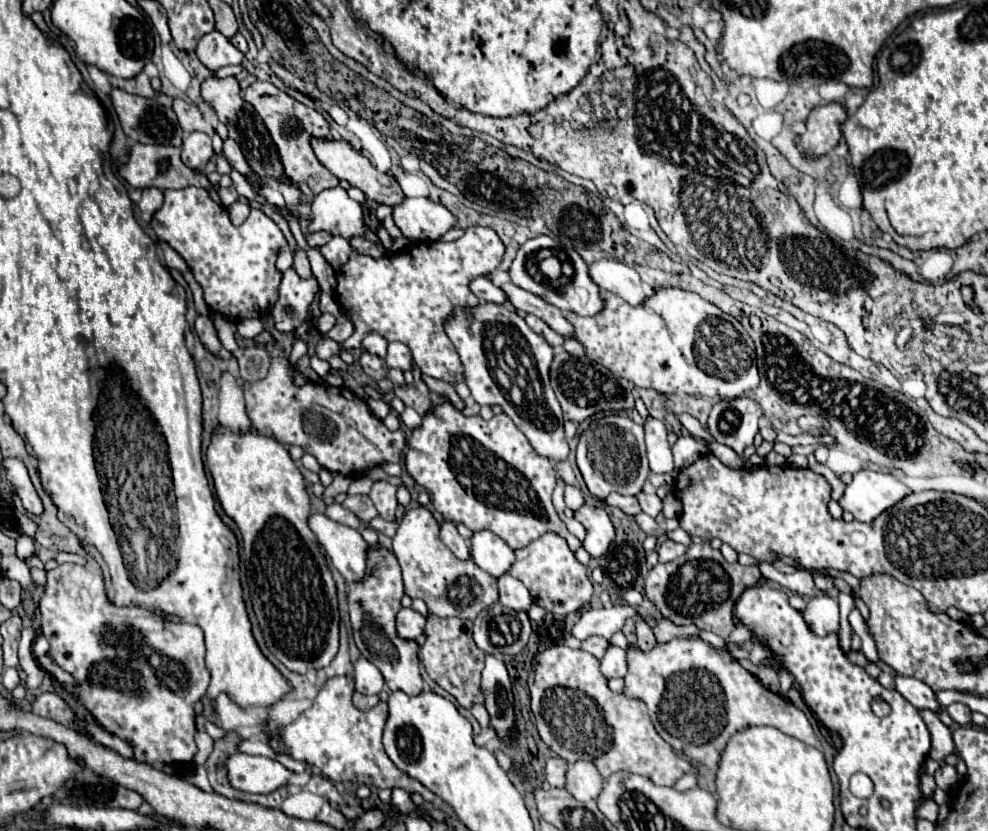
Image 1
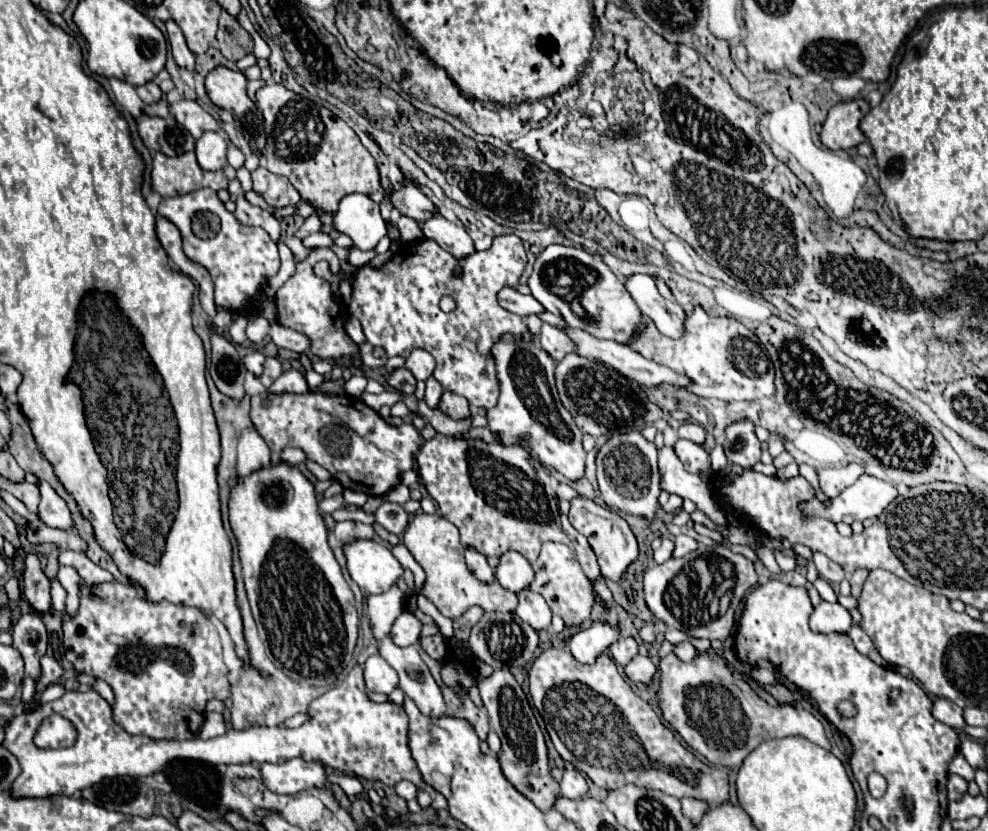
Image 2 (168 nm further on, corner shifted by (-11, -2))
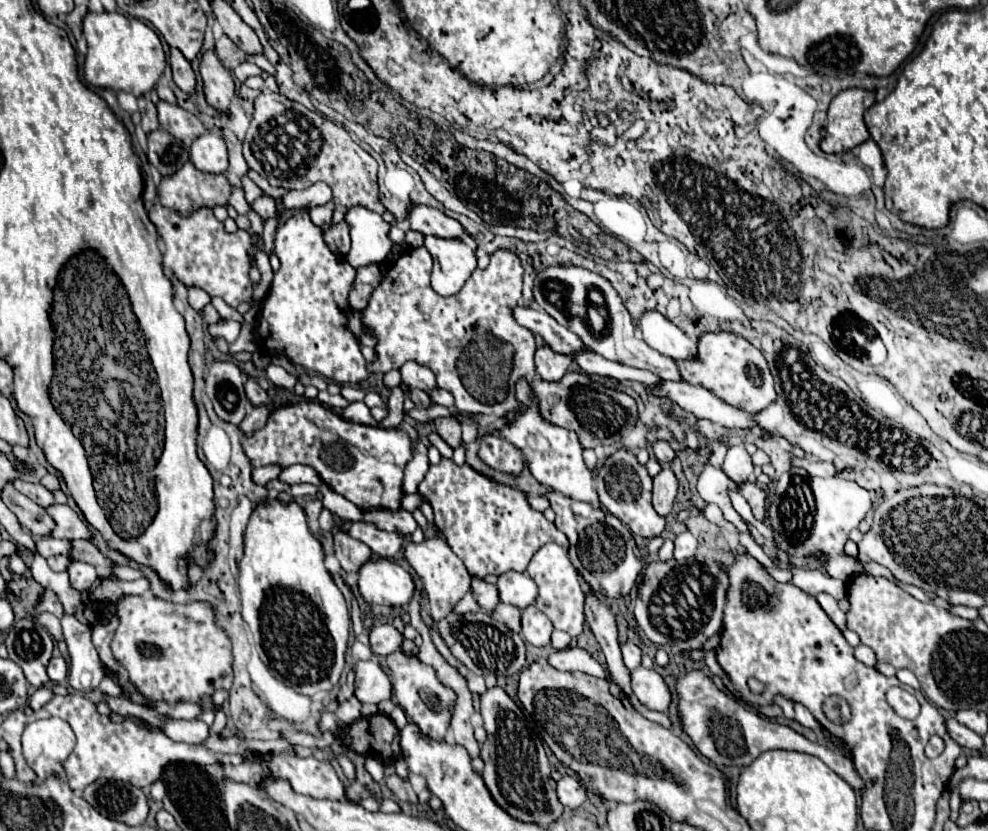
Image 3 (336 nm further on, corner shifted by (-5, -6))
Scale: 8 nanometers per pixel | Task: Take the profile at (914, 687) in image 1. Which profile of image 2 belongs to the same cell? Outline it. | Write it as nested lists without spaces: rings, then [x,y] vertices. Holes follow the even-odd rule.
[[[944,697],[932,699],[932,715],[938,721],[942,721],[942,723],[954,727],[954,729],[964,729],[964,725],[966,725],[964,717],[962,717],[962,709],[956,703],[952,703],[950,699],[944,699]]]

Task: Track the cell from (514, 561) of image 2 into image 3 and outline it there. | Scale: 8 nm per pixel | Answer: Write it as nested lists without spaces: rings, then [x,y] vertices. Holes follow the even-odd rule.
[[[508,571],[498,577],[498,591],[502,603],[514,605],[518,609],[534,605],[538,597],[538,585],[526,573],[516,573],[516,571]]]

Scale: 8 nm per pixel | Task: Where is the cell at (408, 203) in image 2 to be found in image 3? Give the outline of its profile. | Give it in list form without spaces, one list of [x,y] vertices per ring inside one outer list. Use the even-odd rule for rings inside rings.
[[[414,205],[408,211],[408,221],[410,227],[414,231],[420,231],[422,235],[434,235],[442,239],[462,239],[462,235],[466,233],[456,219],[426,205]]]

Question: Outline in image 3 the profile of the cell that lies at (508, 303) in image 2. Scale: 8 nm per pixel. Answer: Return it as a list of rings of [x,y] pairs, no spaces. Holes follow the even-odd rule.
[[[516,307],[514,317],[522,327],[540,335],[546,341],[546,345],[560,355],[570,355],[574,359],[576,351],[580,349],[588,351],[588,347],[582,343],[582,339],[578,339],[578,335],[562,327],[556,319],[552,319],[544,311],[540,313],[538,309],[532,309],[532,307]]]

